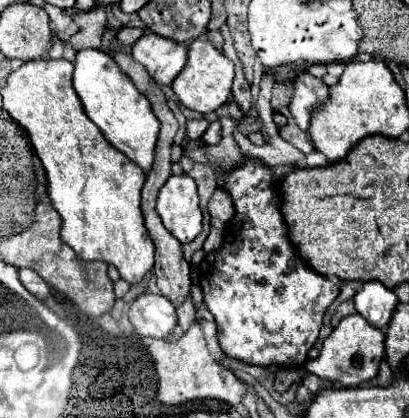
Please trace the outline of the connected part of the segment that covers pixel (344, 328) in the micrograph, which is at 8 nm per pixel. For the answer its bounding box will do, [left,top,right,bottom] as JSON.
[305,314,385,386]

